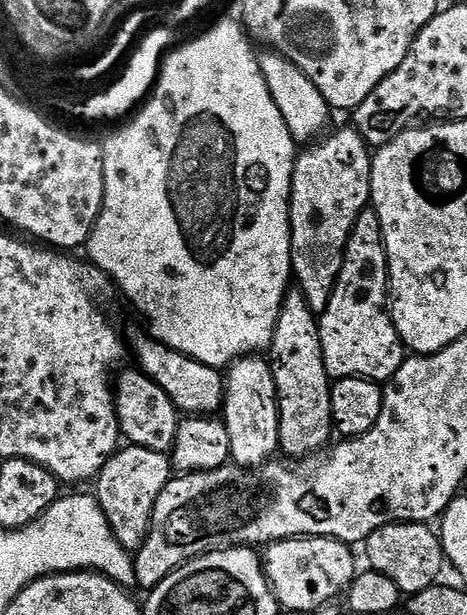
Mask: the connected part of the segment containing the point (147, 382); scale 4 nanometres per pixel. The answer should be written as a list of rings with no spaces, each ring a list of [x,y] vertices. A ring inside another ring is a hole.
[[[121,370],[114,379],[116,416],[120,422],[121,436],[133,447],[150,449],[154,453],[171,452],[182,418],[178,405],[154,380],[146,377],[143,371],[131,370]]]

